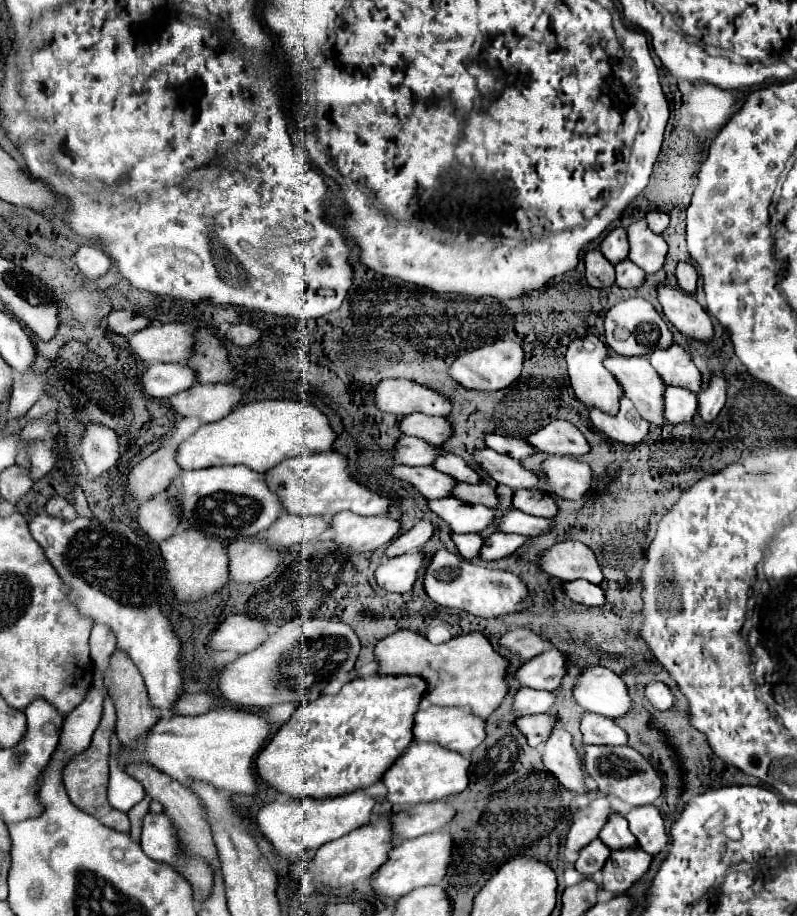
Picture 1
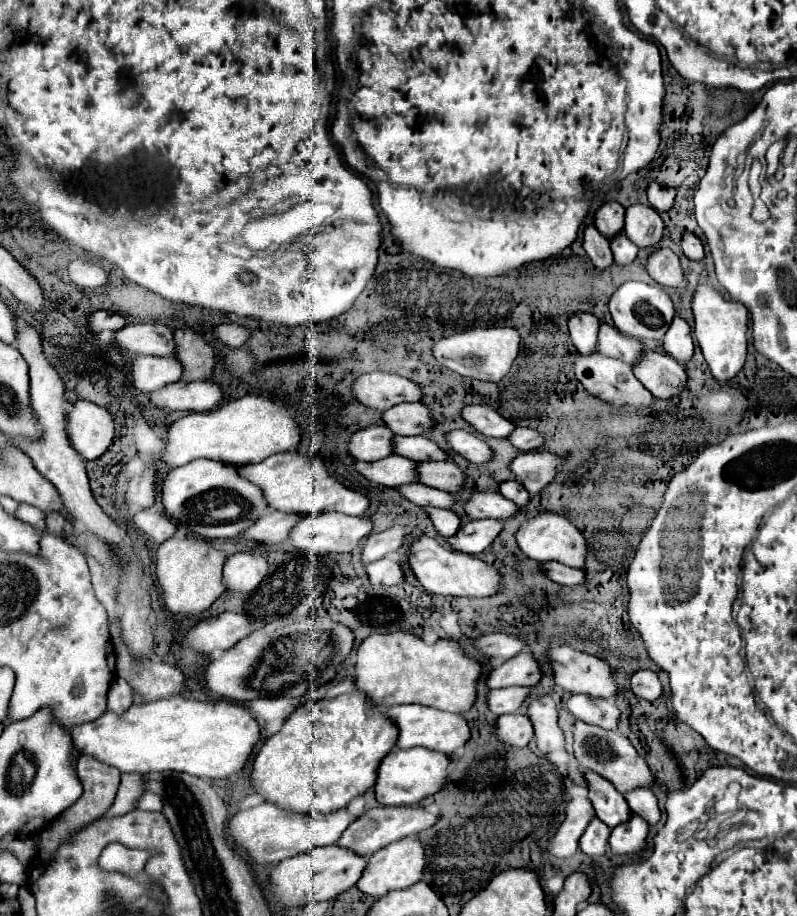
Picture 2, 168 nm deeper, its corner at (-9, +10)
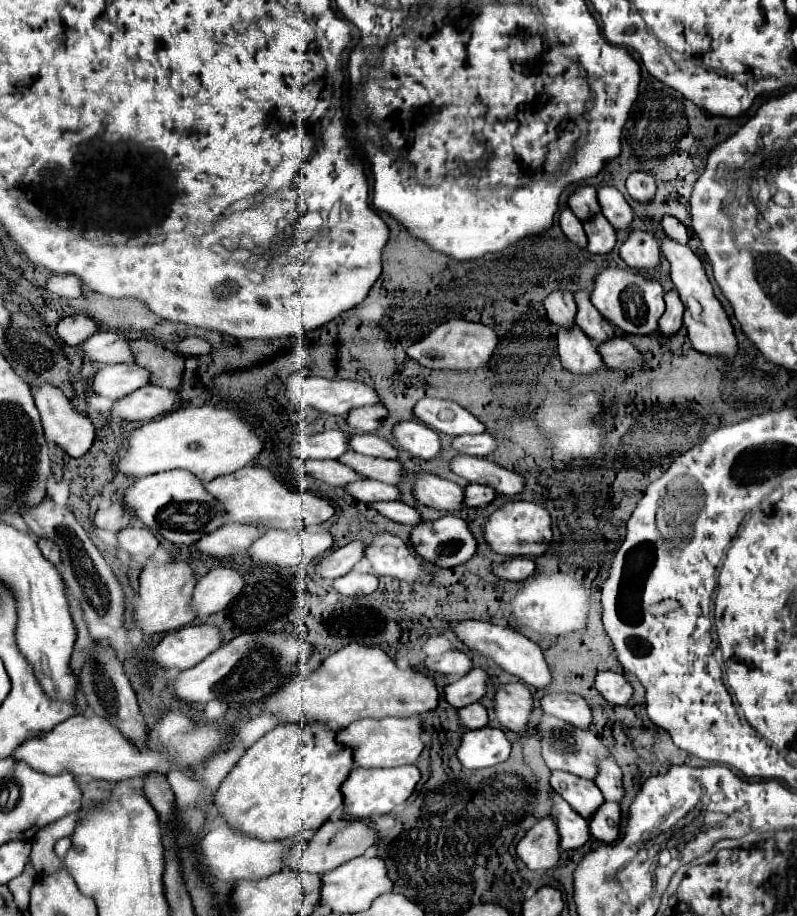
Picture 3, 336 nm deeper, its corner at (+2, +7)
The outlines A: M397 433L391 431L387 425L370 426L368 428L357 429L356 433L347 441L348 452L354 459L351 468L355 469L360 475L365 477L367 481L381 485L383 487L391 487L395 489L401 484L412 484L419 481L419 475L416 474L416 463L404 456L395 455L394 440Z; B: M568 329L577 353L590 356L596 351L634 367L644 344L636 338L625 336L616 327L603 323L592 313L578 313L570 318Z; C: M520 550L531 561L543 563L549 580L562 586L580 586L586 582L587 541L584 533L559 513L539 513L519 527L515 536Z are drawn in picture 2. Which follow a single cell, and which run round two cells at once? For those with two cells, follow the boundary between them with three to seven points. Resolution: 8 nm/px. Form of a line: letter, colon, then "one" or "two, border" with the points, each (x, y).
A: two, border (394, 454), (385, 455), (373, 461), (354, 461)
B: two, border (602, 322), (597, 331), (597, 350)
C: two, border (543, 563), (546, 561), (557, 561), (565, 565), (584, 569)

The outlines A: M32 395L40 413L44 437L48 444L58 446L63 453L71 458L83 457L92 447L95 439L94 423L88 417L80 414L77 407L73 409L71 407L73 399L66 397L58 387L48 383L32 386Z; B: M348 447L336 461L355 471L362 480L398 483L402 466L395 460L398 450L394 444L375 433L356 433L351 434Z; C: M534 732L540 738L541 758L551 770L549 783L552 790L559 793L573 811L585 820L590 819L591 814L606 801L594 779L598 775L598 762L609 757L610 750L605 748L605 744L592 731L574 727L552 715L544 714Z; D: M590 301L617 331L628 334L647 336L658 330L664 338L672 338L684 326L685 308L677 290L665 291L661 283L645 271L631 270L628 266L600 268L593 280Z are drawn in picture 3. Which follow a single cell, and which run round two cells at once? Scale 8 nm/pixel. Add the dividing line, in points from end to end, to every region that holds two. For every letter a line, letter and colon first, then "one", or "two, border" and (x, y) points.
A: one
B: two, border (349, 450), (372, 457), (378, 456), (394, 460)
C: two, border (551, 770), (564, 770), (593, 780)
D: two, border (665, 291), (663, 293), (664, 310), (657, 322), (658, 329)

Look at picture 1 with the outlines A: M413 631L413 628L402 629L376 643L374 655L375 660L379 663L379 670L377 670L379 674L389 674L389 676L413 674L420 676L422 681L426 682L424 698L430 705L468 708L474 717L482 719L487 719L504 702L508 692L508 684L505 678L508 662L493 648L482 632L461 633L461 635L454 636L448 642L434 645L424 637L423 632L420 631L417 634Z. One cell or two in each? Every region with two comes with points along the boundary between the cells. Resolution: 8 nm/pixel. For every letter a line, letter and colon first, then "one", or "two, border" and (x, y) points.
A: one

